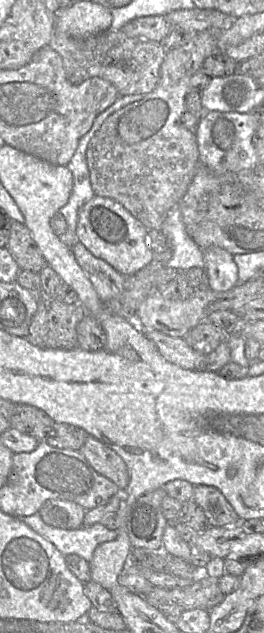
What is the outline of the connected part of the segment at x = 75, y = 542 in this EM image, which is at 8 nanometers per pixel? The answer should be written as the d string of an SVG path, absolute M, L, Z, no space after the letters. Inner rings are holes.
M38 512L31 516L16 518L50 541L64 556L78 555L88 563L98 545L117 537L116 530L107 529L101 522L89 527L81 526L78 529L66 530L47 525Z

